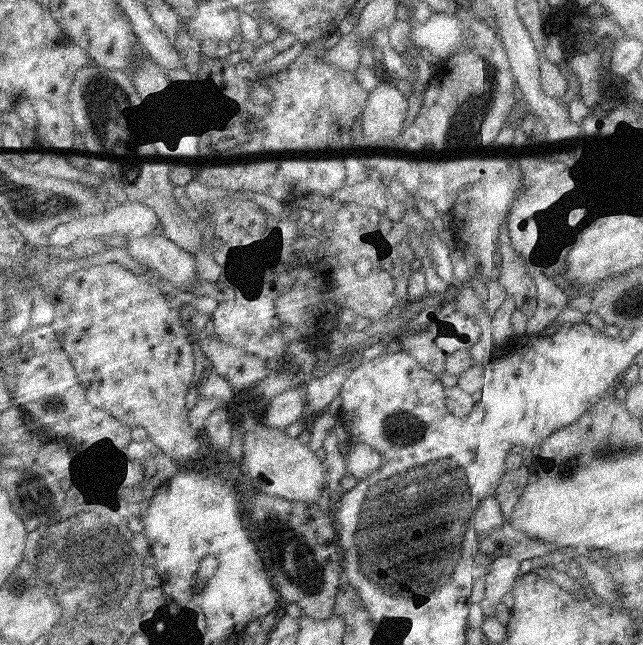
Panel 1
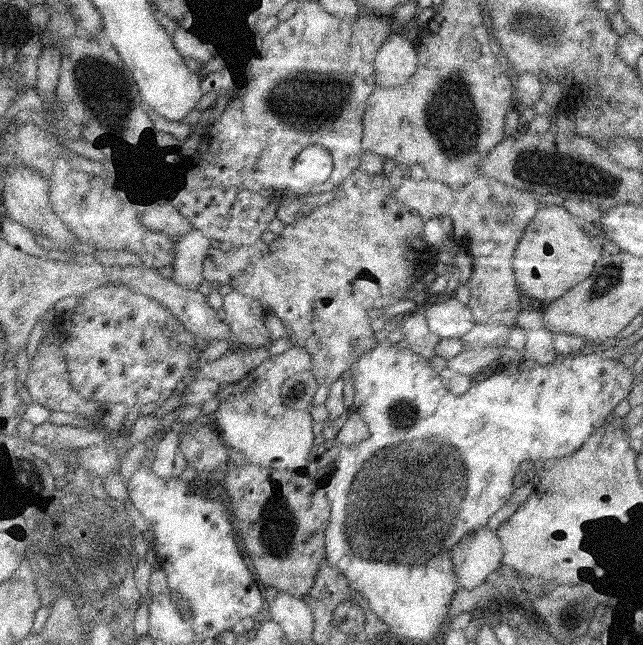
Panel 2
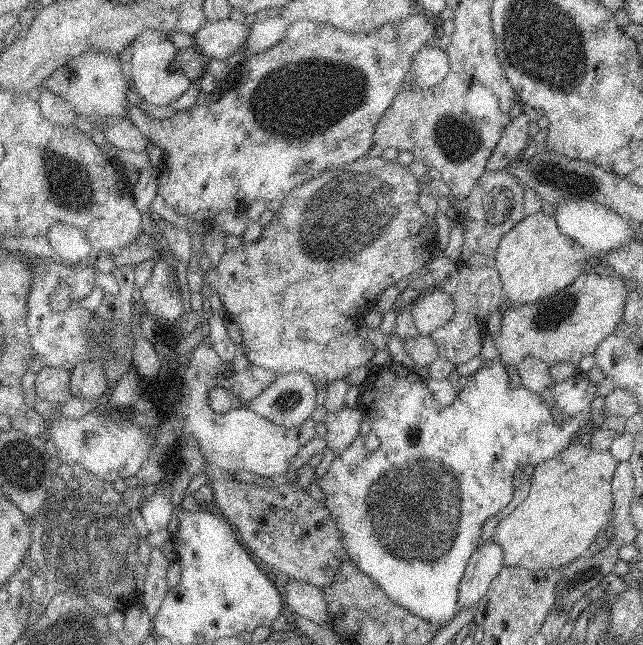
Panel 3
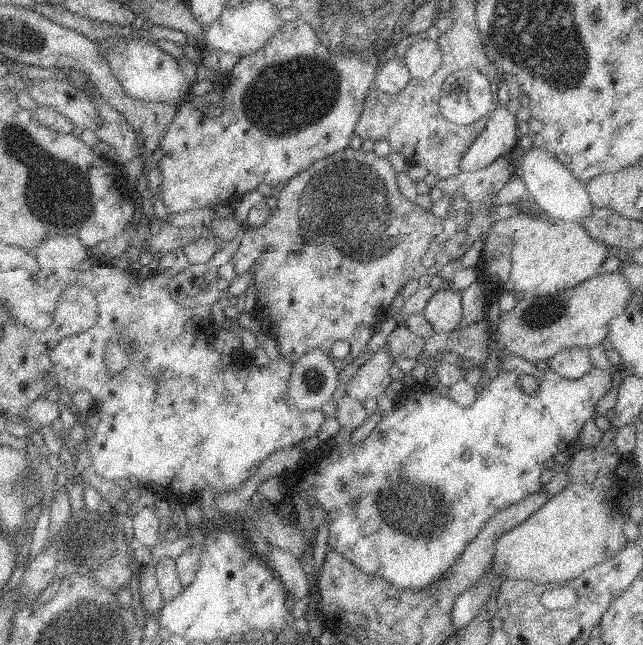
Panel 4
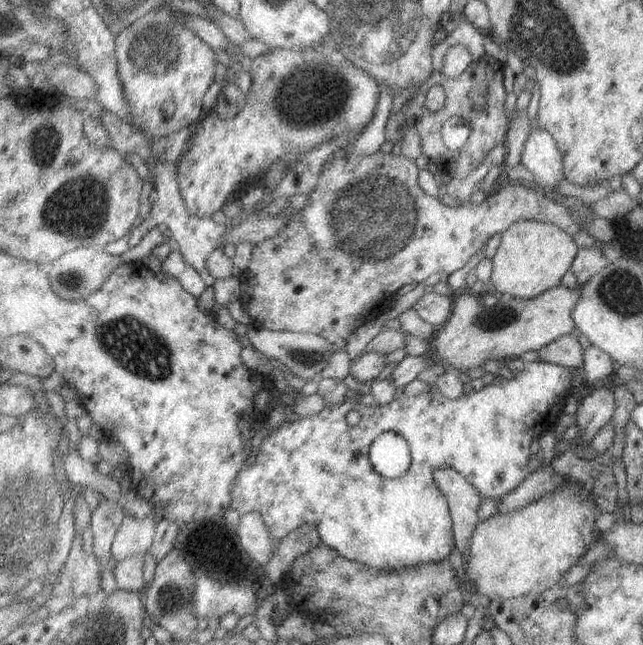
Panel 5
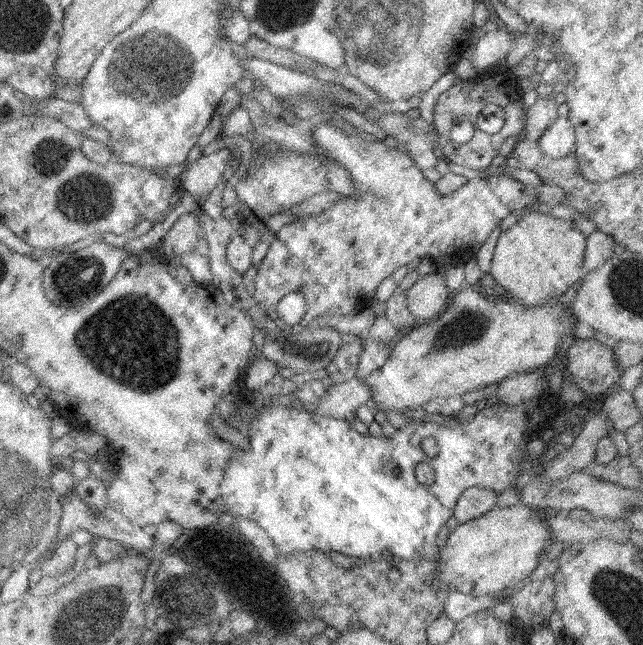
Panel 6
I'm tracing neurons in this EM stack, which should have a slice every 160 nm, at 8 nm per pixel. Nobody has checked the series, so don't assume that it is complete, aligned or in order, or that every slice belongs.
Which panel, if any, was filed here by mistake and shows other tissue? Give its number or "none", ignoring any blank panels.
none

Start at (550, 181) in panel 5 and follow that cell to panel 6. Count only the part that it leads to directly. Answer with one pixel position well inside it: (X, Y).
(558, 141)

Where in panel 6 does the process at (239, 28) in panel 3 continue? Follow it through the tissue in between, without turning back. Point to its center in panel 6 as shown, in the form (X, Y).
(295, 11)

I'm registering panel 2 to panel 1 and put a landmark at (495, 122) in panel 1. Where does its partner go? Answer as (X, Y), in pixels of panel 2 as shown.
(490, 117)

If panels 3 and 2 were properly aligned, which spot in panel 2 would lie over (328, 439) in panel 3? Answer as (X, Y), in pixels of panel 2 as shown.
(331, 426)

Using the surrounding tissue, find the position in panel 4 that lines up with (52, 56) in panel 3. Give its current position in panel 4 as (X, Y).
(38, 59)

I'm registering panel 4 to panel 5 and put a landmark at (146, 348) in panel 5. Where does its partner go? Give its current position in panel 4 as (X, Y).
(154, 350)

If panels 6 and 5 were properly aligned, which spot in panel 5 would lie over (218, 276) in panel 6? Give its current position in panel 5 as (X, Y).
(207, 282)

